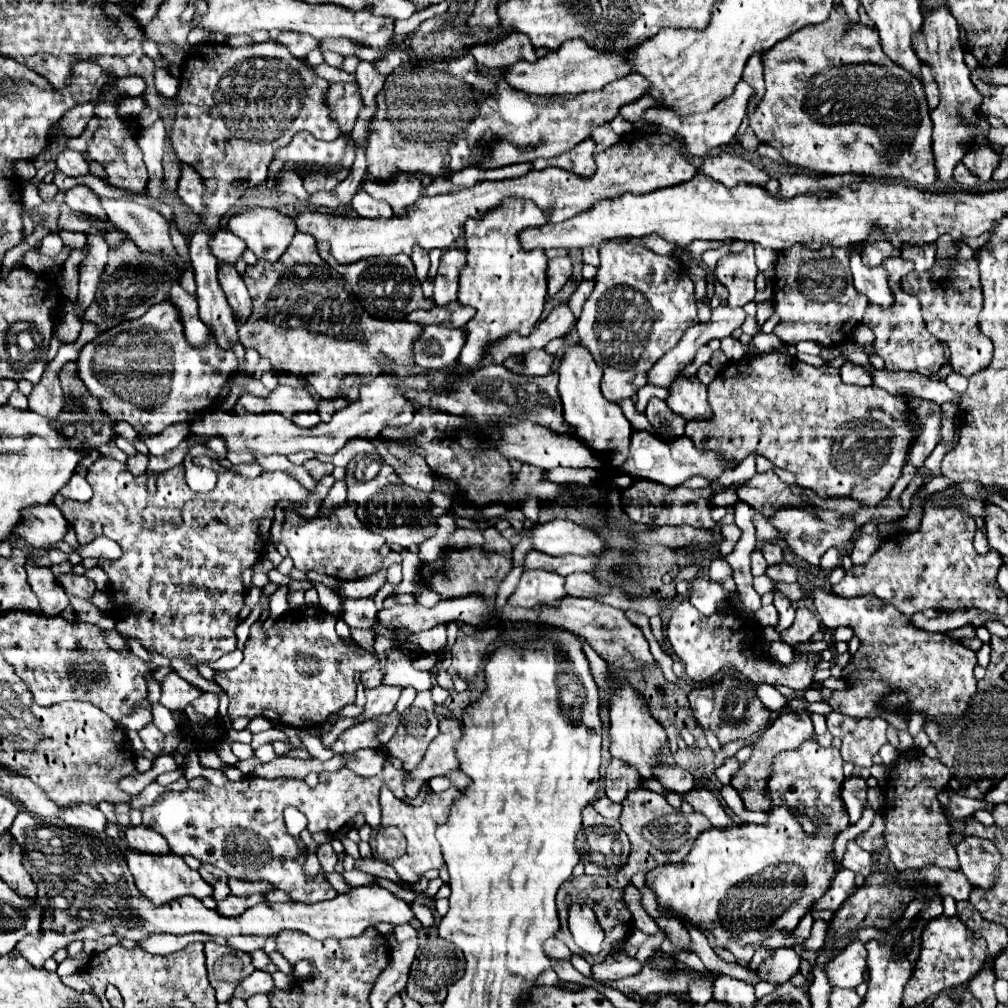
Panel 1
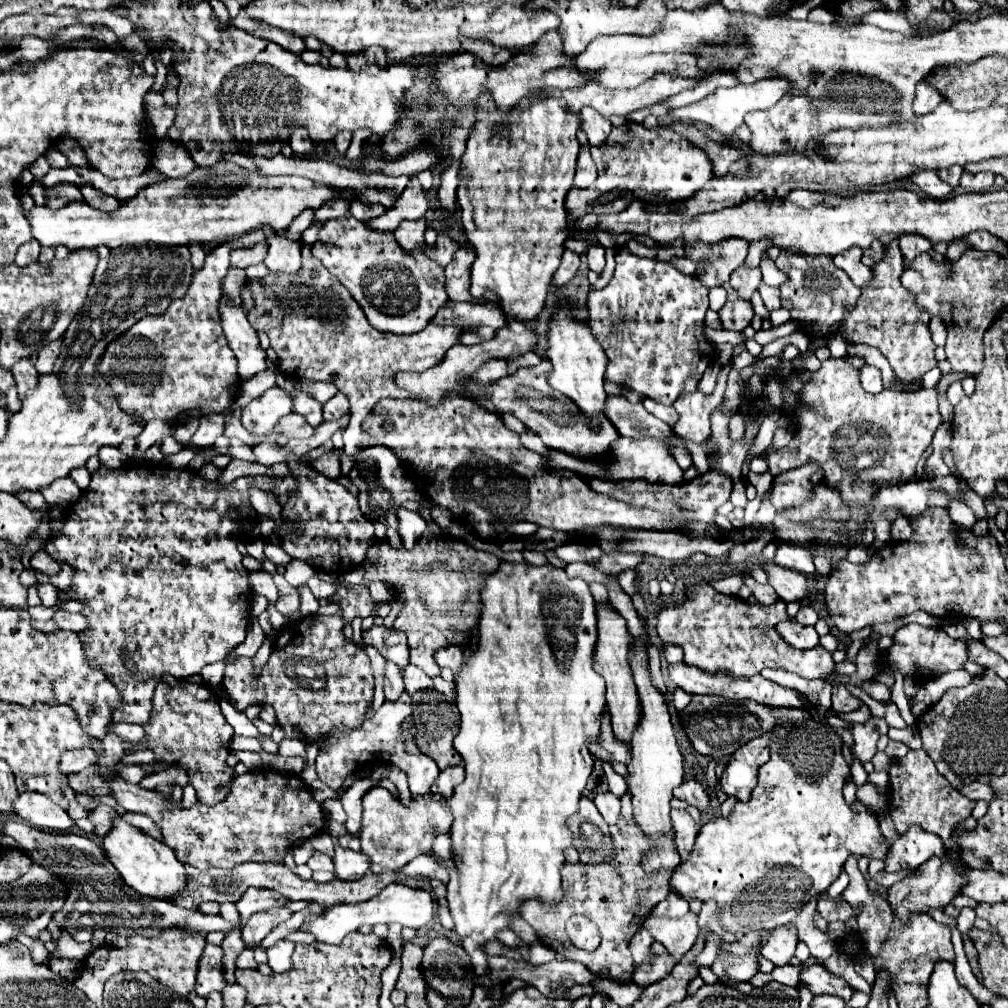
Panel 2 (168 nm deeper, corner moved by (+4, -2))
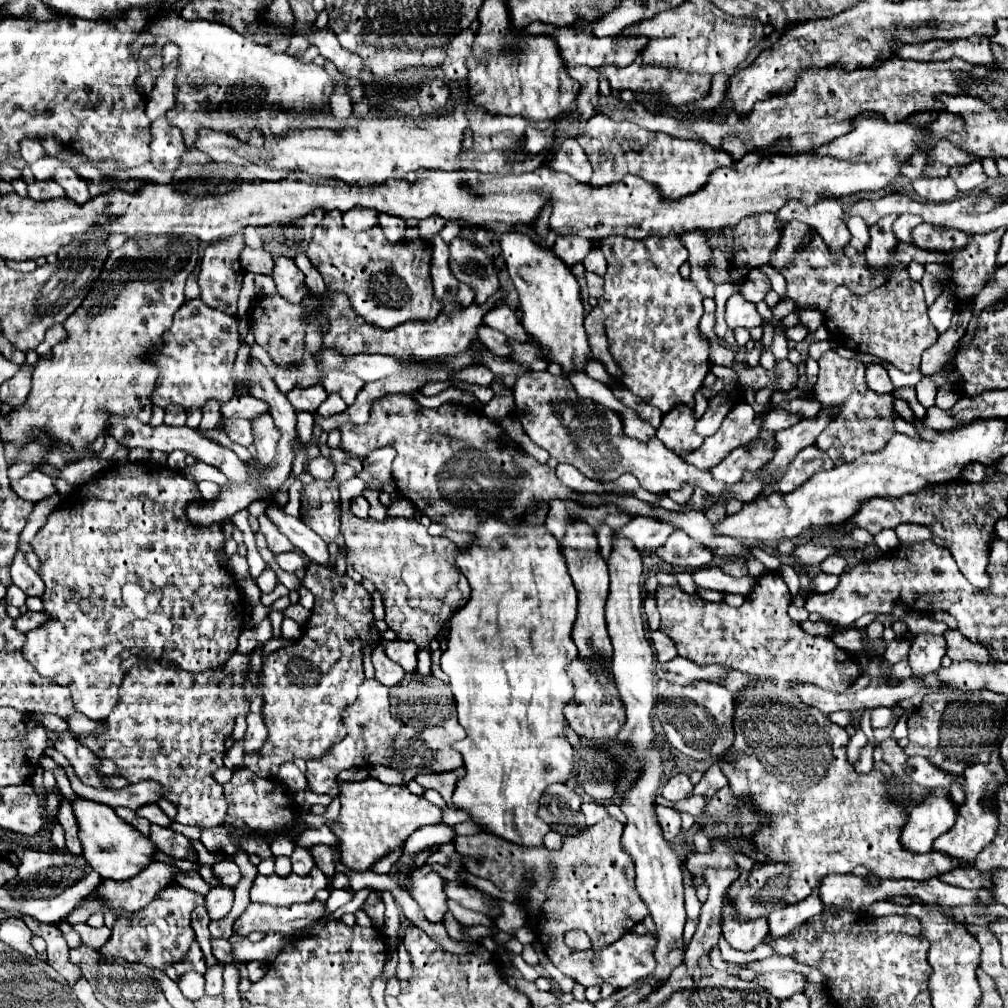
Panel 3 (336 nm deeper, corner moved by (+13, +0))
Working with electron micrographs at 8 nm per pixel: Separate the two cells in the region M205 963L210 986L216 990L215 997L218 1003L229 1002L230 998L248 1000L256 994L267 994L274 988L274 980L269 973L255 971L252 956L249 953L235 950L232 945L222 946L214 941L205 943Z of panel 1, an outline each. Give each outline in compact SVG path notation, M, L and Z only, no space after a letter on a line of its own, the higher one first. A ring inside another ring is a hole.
M214 941L205 943L205 963L210 986L216 990L218 1003L233 998L236 985L255 972L252 956L235 950L232 945L222 946Z
M255 971L250 976L244 978L243 982L236 985L233 997L246 1001L256 994L267 994L269 990L274 988L274 985L275 983L272 980L271 974L263 971Z

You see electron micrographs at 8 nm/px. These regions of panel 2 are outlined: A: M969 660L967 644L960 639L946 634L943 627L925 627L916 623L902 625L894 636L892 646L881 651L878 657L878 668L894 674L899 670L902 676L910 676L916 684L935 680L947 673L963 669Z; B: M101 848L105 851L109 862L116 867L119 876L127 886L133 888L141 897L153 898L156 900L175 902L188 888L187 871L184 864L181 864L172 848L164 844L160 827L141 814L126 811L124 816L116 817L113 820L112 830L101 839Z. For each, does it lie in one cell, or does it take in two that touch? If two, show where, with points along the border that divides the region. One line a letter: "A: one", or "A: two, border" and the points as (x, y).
A: one
B: two, border (121, 818), (142, 832), (161, 840)

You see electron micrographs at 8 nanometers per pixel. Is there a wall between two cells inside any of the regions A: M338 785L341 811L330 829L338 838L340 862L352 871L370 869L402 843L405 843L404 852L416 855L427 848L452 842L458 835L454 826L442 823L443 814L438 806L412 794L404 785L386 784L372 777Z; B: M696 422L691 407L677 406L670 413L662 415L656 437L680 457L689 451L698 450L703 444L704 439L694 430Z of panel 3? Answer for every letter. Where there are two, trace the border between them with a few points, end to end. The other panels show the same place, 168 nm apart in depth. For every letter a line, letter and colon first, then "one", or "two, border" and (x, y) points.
A: two, border (441, 823), (435, 822), (419, 827), (405, 842)
B: one

